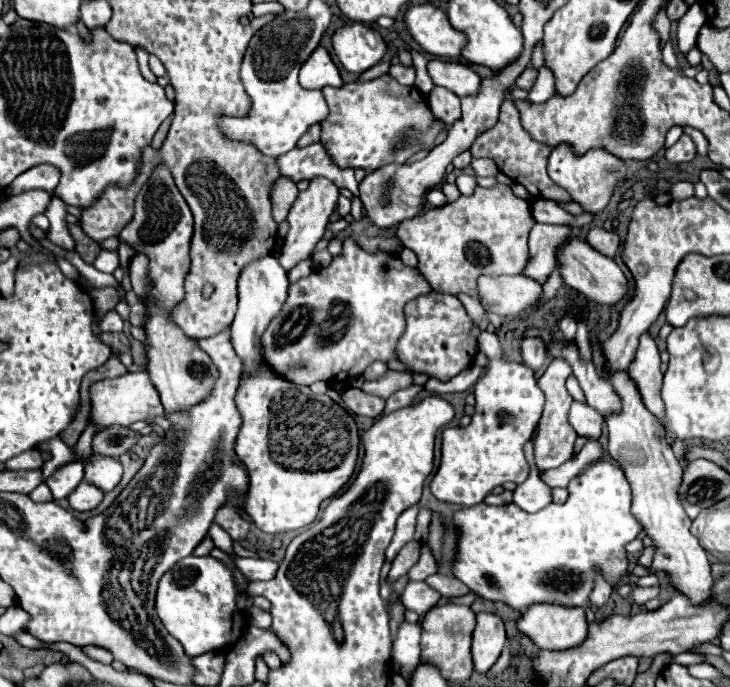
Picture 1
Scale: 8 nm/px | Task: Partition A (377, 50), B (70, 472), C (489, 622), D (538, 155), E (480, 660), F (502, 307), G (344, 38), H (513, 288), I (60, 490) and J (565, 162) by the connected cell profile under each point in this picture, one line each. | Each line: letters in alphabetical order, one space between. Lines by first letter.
A G
B I
C E
D
F H
J

